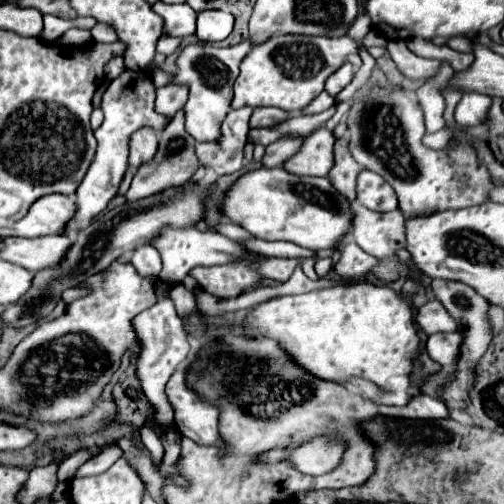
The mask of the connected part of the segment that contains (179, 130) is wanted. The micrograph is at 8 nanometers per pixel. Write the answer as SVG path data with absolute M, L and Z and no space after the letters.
M181 110L171 120L171 124L161 132L159 148L157 148L157 154L153 156L153 160L149 160L149 164L145 164L143 168L137 168L125 198L129 202L133 202L133 200L141 200L145 196L153 196L157 192L163 192L165 188L179 188L197 172L197 168L199 168L199 160L195 156L195 140L193 140L193 136L189 136L185 132L185 116Z

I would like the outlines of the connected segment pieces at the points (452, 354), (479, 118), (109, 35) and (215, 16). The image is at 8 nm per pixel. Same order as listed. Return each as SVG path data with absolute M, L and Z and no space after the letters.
M459 332L451 334L431 334L427 340L427 354L441 366L457 366L457 356L461 356L463 336Z
M463 94L461 102L455 108L455 120L459 126L471 128L471 126L481 126L489 118L489 108L491 108L493 98L485 94Z
M95 24L95 26L91 28L91 38L93 38L93 42L103 42L103 44L117 42L115 30L109 28L107 24Z
M205 10L197 18L197 36L201 42L221 42L233 30L233 14L225 10Z

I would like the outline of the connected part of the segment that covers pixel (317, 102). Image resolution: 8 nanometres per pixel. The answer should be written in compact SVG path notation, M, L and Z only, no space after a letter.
M321 92L305 110L303 110L303 114L319 114L319 112L323 112L323 110L327 110L327 108L331 108L335 104L335 98L333 96L329 96L327 92Z

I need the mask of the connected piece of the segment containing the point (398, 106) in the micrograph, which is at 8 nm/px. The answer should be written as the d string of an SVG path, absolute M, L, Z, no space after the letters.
M369 88L367 94L353 100L347 124L353 158L391 184L397 194L397 208L405 218L483 204L487 192L493 188L491 174L479 164L473 148L449 142L445 150L431 150L421 144L425 134L423 110L403 90Z

